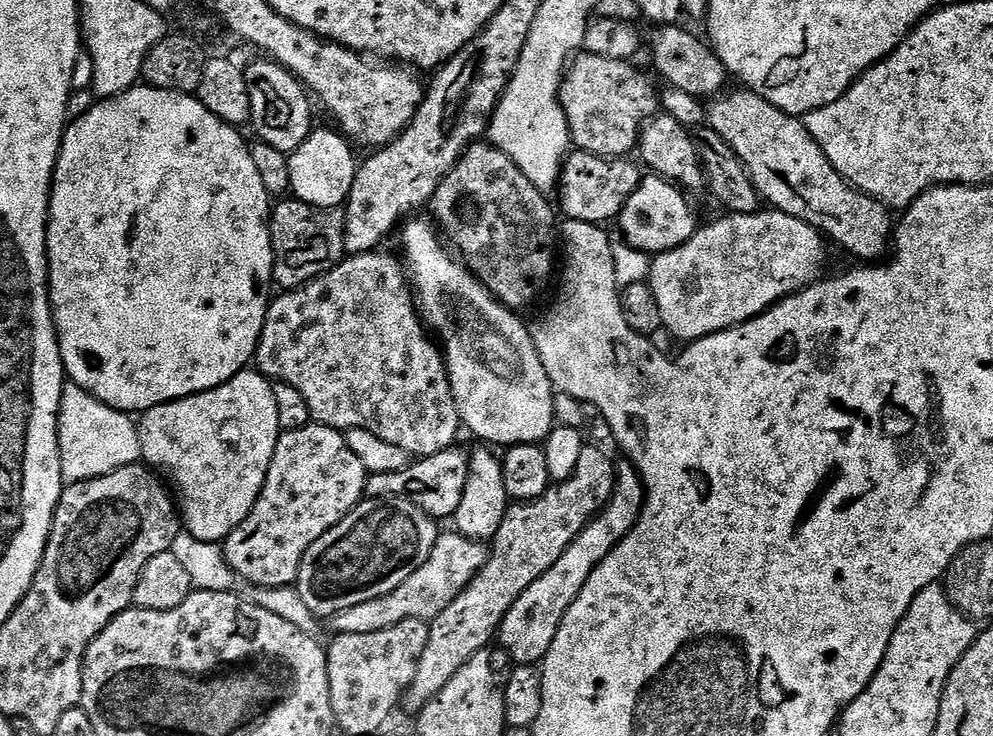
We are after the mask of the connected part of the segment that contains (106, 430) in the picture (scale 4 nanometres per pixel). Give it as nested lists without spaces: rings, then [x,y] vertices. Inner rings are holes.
[[[70,382],[65,385],[63,392],[63,402],[60,404],[60,450],[62,457],[62,468],[65,483],[73,484],[78,481],[92,480],[94,477],[105,476],[108,473],[112,473],[114,470],[121,468],[124,465],[135,464],[143,457],[143,446],[141,444],[141,436],[139,432],[139,425],[137,421],[132,420],[131,416],[127,411],[116,407],[115,405],[109,404],[107,401],[100,399],[98,396],[89,392],[87,389],[81,387],[75,382]]]

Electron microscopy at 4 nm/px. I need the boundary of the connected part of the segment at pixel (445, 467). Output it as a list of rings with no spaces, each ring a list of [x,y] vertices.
[[[460,446],[442,450],[433,456],[425,456],[409,463],[400,472],[377,472],[369,475],[366,489],[368,496],[399,496],[407,494],[416,503],[421,504],[434,518],[440,516],[455,517],[466,490],[468,471],[471,468],[469,453],[463,452]]]

